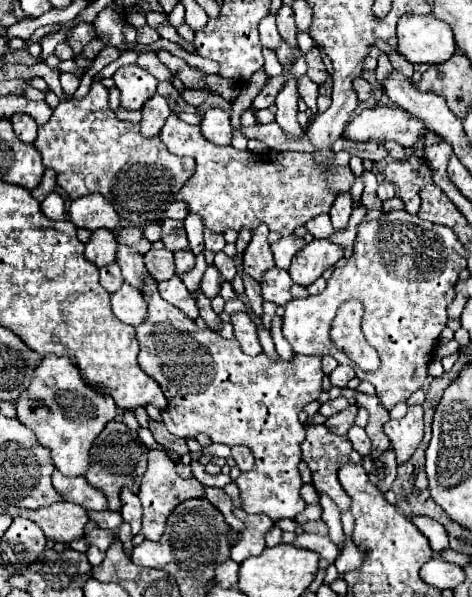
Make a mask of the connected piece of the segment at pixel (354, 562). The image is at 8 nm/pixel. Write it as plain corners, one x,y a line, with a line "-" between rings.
346,541
346,543
344,543
344,551
342,551
342,555
336,559
334,565
336,565
338,573
342,575
342,573
346,573
346,571
358,569
362,561
364,561
364,553
358,551
356,545
352,545
352,541

